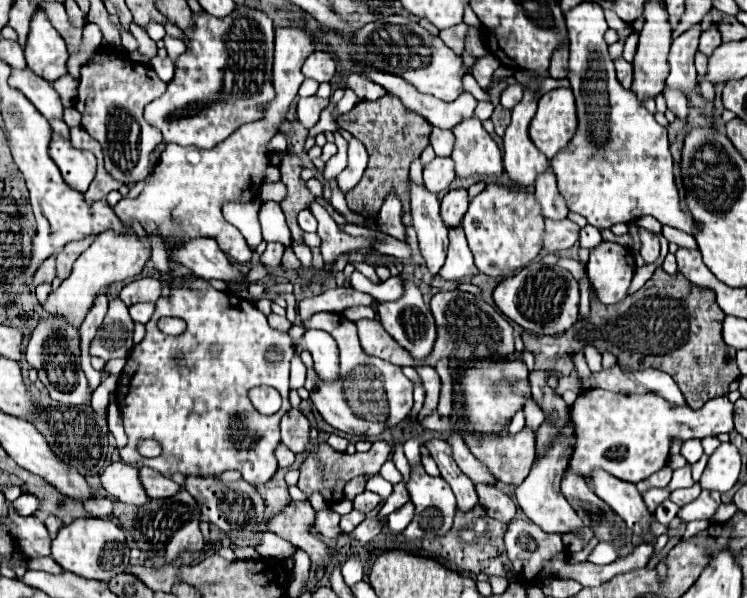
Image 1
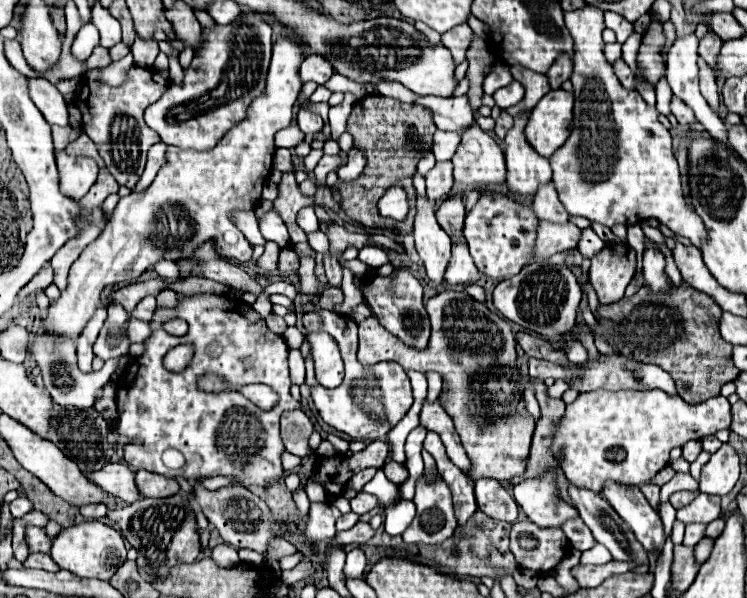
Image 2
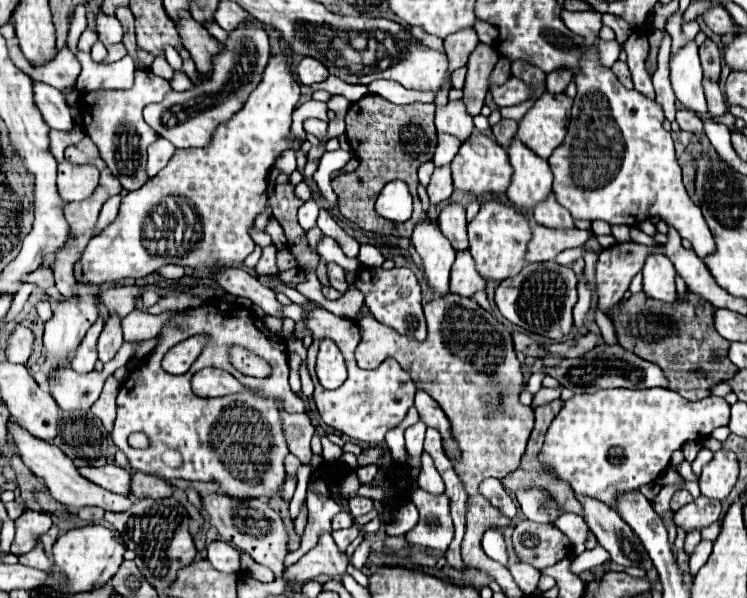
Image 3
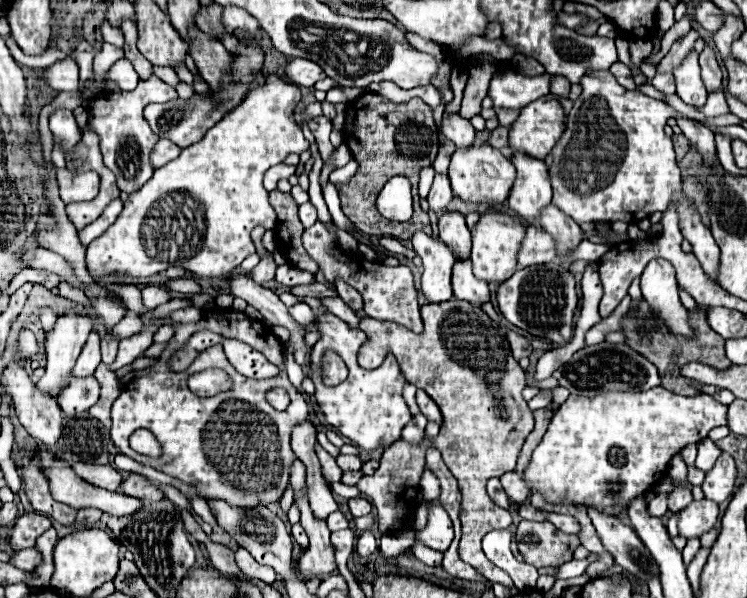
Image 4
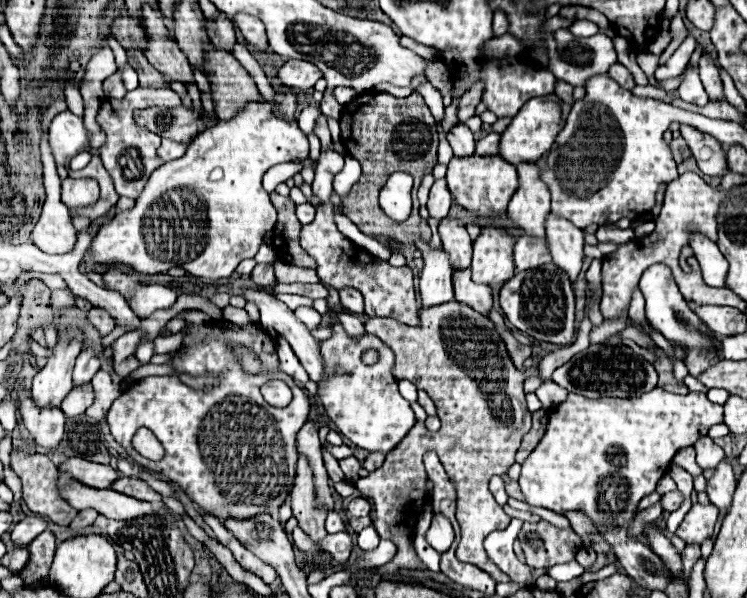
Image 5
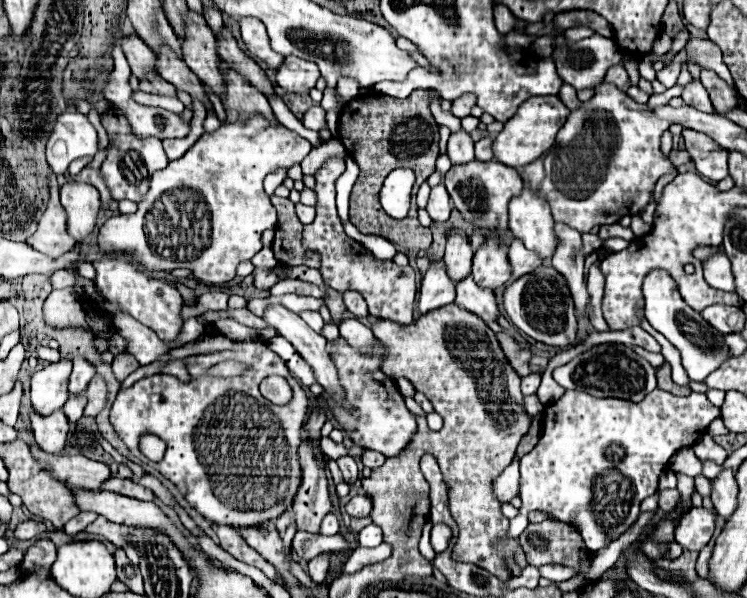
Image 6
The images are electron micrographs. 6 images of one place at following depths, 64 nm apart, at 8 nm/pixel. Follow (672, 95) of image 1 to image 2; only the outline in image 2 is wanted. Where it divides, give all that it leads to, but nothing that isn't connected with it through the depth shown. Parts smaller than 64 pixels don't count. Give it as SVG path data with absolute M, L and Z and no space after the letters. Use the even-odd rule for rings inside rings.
M672 96L672 102L670 102L670 108L672 108L672 114L678 118L680 124L686 124L690 126L694 122L694 112L676 96Z

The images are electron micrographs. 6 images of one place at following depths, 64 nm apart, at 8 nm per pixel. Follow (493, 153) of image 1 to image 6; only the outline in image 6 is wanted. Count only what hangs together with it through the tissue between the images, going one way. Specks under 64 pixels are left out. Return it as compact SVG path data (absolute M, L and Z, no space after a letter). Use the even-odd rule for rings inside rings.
M472 160L468 164L452 164L452 168L446 172L444 184L448 188L454 206L464 214L468 222L474 224L474 228L494 234L506 234L508 202L522 192L522 178L516 172L516 168L506 166L498 160L490 160L490 162Z

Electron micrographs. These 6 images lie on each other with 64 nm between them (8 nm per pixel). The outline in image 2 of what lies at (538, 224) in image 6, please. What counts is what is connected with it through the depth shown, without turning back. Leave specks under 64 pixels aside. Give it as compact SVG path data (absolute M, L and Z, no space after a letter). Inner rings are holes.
M530 110L514 116L514 126L508 130L506 144L506 168L508 168L508 188L514 196L534 198L540 184L552 180L552 170L548 158L536 154L536 150L528 144L524 136L524 128L528 122Z

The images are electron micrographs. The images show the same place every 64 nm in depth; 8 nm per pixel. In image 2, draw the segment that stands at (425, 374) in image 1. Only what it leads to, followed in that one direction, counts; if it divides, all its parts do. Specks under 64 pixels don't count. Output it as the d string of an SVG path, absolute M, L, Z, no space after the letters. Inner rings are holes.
M426 372L426 380L428 380L428 402L438 402L438 394L442 388L442 378L436 372Z

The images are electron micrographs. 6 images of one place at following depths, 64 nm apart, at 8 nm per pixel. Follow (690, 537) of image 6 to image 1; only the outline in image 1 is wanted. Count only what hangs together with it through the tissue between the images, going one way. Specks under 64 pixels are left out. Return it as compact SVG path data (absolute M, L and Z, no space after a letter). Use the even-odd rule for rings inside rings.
M702 490L700 498L692 500L688 506L682 506L678 516L686 522L694 520L710 520L712 514L716 514L716 508L720 506L720 492L710 492Z

